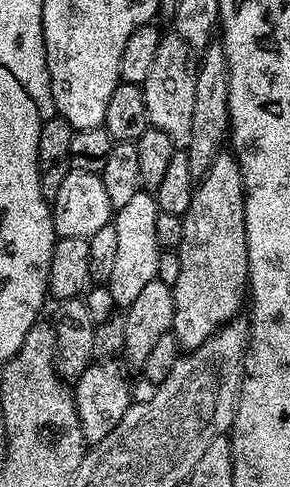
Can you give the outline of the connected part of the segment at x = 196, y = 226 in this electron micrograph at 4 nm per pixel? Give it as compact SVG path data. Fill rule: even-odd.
M221 151L210 163L204 176L193 188L188 212L184 214L182 243L178 250L180 262L176 265L176 281L171 282L174 299L174 319L171 334L181 350L196 349L217 333L227 321L233 320L240 305L240 296L245 296L248 284L248 244L244 230L244 184L240 179L240 164L231 152Z

